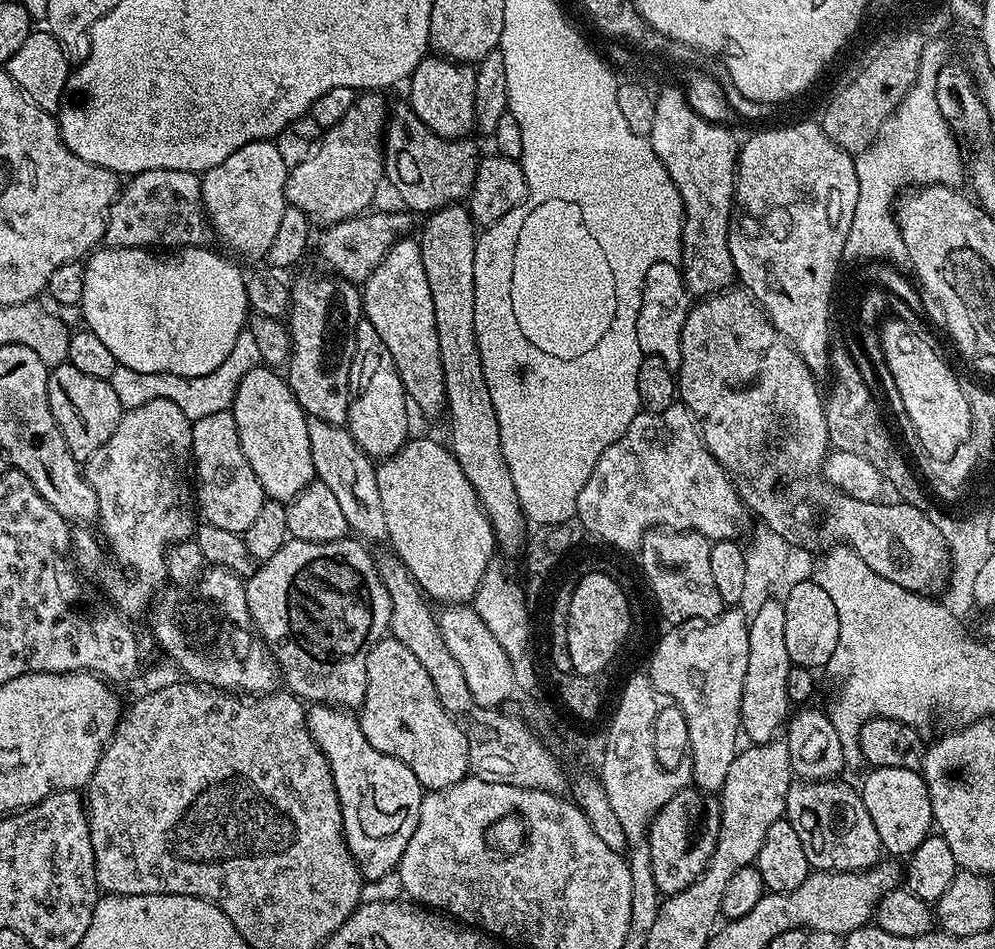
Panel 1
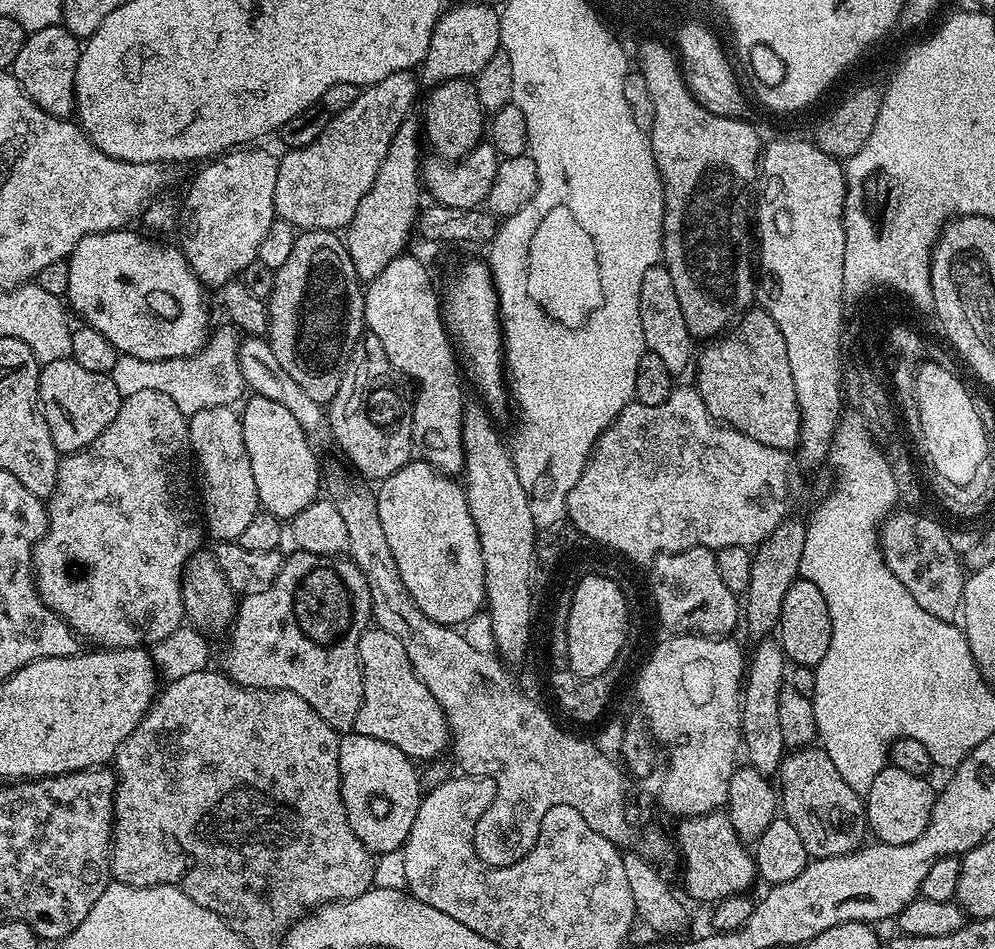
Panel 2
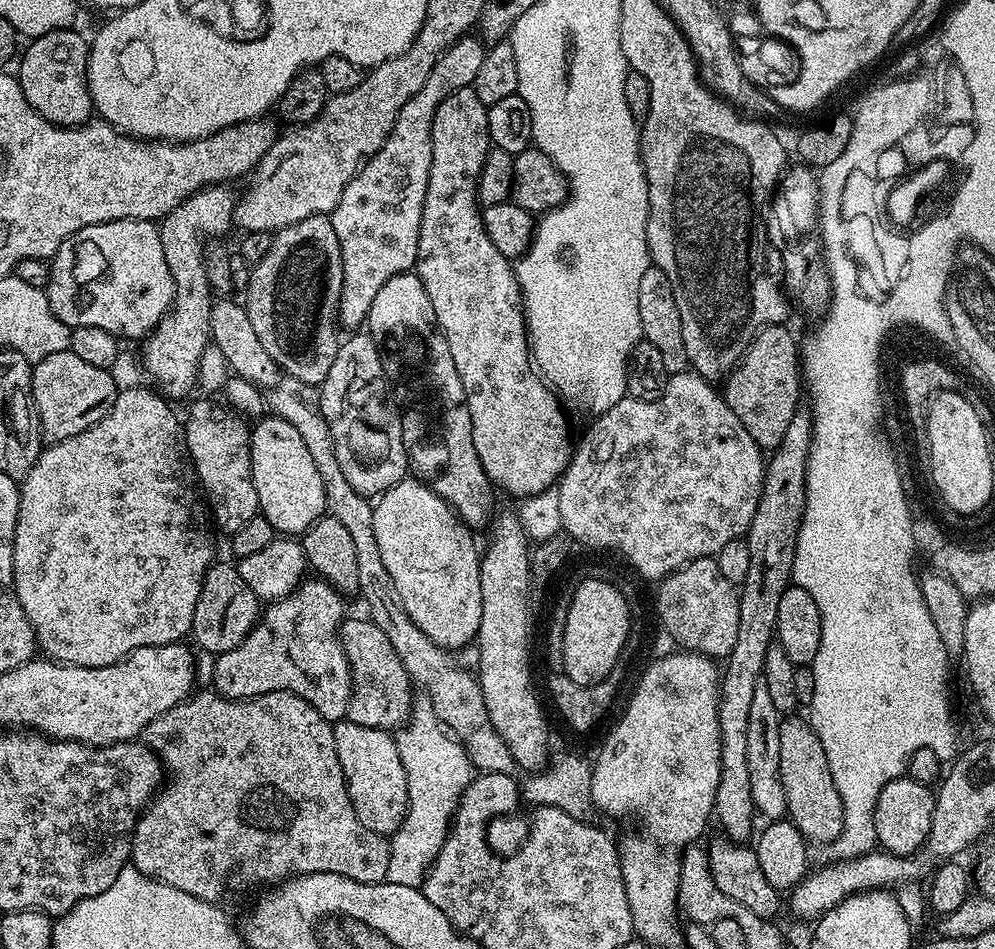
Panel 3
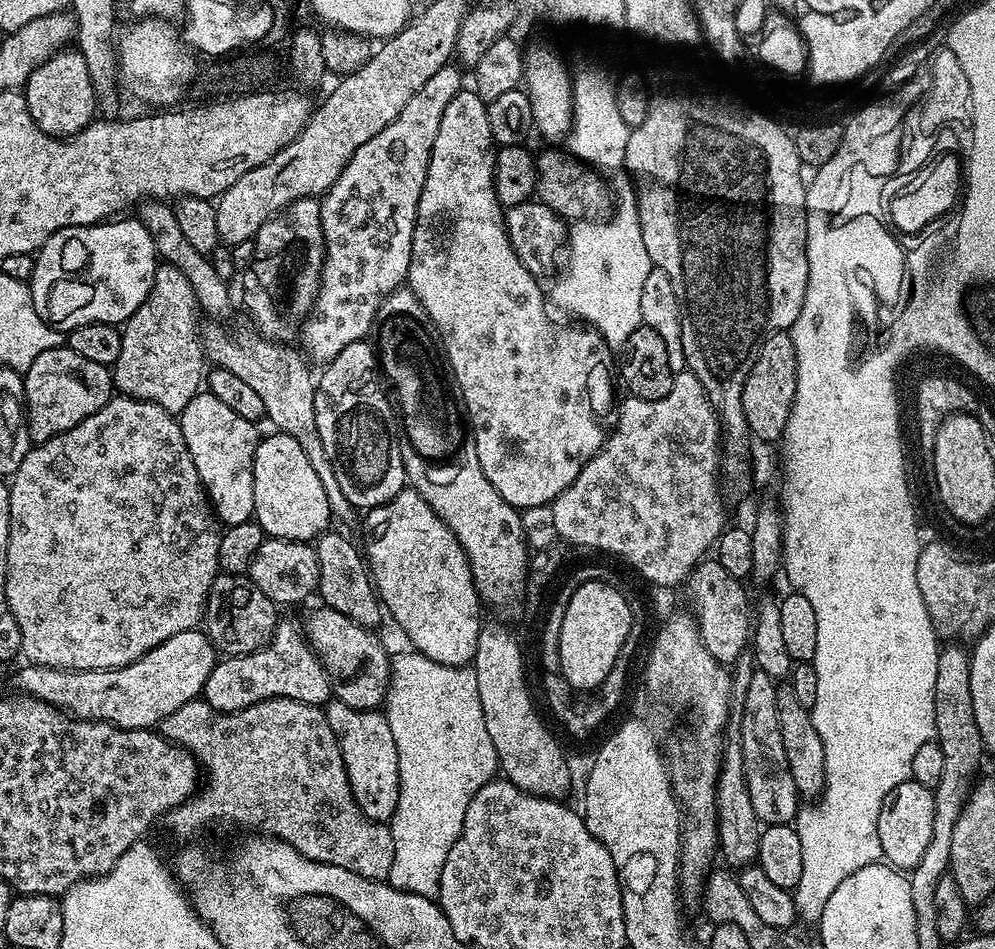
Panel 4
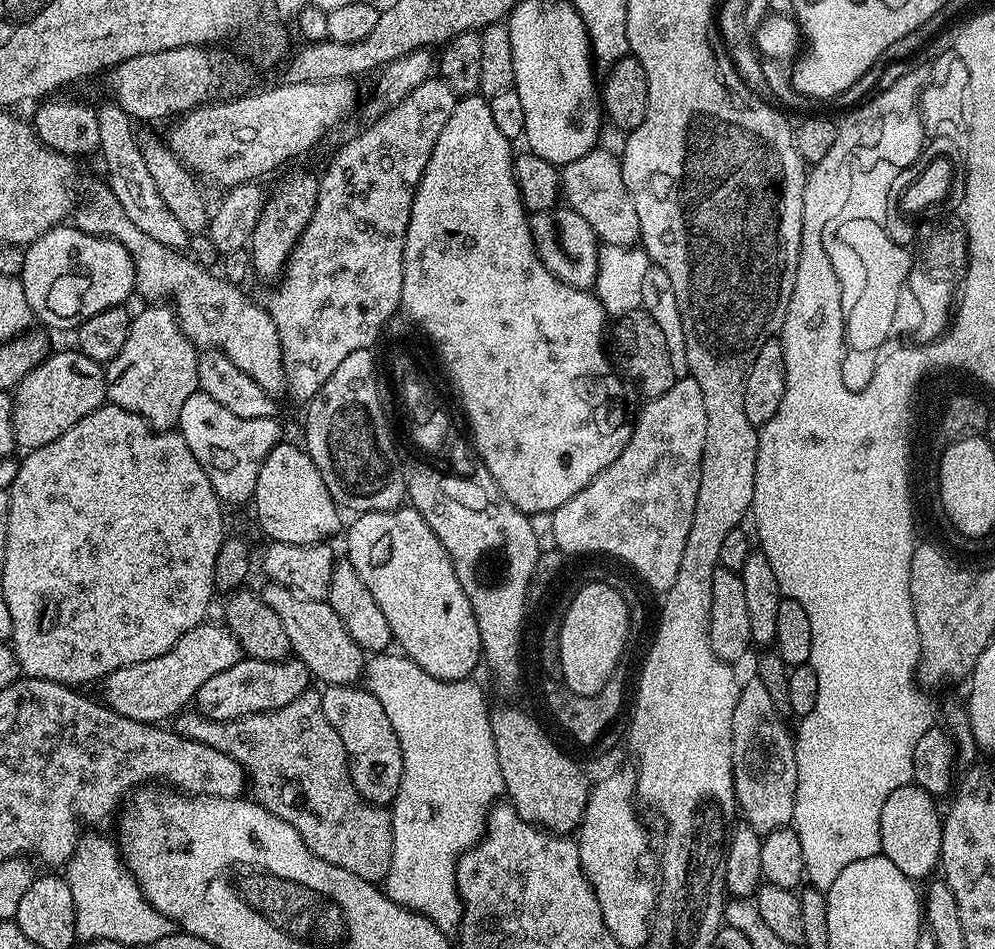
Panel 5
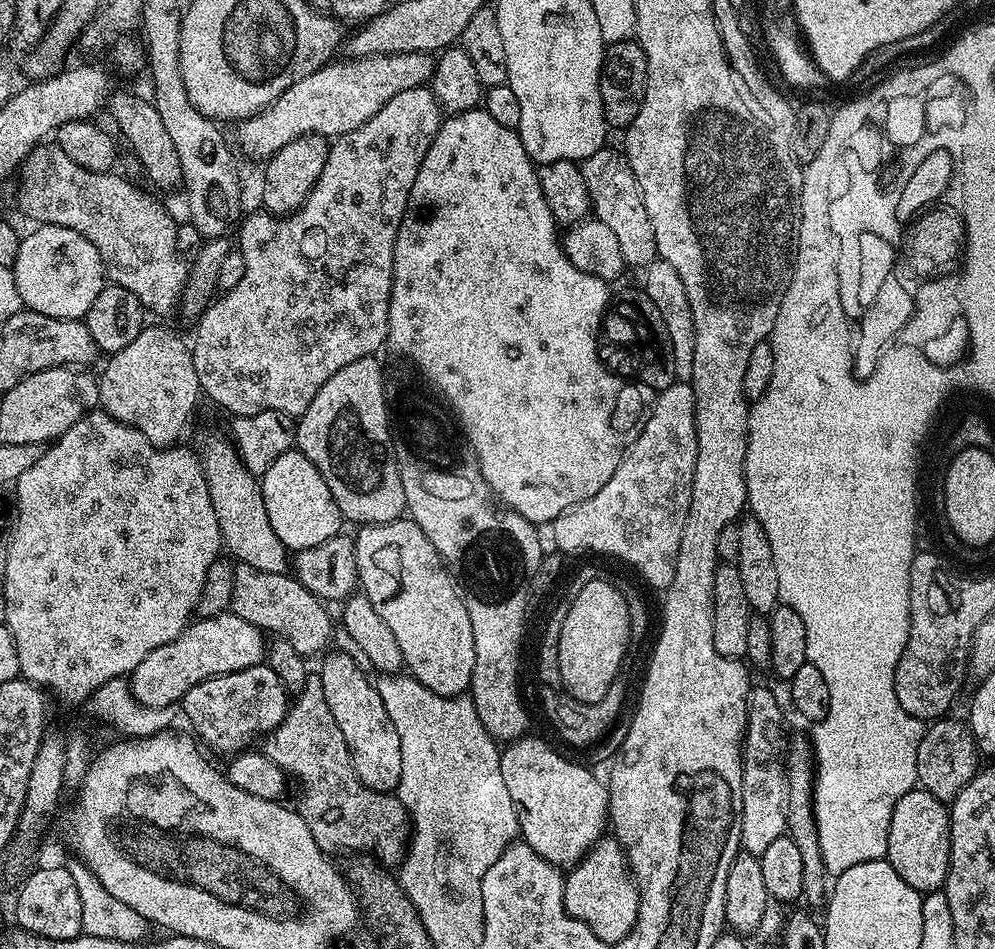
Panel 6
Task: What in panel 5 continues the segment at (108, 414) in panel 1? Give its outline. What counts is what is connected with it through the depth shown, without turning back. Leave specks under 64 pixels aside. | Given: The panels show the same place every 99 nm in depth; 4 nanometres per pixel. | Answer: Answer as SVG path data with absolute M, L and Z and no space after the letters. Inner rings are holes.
M53 351L16 385L12 396L12 429L21 449L31 450L46 446L46 442L54 442L54 438L66 434L70 426L105 403L105 369L98 362L86 358L86 354L71 351Z

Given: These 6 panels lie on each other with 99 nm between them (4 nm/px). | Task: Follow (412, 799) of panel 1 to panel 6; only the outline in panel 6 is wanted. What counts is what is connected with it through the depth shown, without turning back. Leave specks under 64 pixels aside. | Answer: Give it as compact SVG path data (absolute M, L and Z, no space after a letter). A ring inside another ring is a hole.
M332 650L323 657L324 665L318 669L322 694L326 694L326 706L330 706L334 722L338 722L339 735L346 742L358 778L370 790L395 793L402 778L402 742L386 714L386 706L382 706L375 683L368 681L367 674L356 665L357 657L349 652Z

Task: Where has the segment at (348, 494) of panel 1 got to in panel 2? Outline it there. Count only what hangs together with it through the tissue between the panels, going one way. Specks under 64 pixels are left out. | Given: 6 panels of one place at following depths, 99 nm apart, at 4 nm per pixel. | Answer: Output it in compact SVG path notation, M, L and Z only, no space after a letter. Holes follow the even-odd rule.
M245 335L239 341L237 362L241 367L242 378L249 393L270 398L273 402L286 406L286 410L290 410L290 414L298 418L298 426L302 426L306 438L314 446L329 443L332 431L328 425L325 405L314 402L314 398L308 397L306 390L302 390L302 386L298 386L298 382L294 382L294 378L290 378L286 370L282 370L282 365L278 363L278 358L274 358L274 350L268 345L264 336Z

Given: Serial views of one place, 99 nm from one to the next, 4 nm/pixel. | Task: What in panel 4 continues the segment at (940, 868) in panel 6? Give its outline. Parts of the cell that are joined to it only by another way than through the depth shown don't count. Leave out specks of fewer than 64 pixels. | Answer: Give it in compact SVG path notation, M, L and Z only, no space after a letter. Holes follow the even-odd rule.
M911 779L894 786L880 807L878 814L878 842L882 842L882 857L897 870L918 866L930 838L934 834L934 791Z

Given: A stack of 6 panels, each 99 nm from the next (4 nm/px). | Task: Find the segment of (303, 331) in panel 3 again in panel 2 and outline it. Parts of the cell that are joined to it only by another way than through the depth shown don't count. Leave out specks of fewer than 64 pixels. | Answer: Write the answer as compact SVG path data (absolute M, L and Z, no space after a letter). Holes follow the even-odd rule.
M301 231L299 235L297 235L294 246L290 250L290 256L286 258L286 262L282 262L282 266L275 269L272 278L272 293L266 297L268 307L268 330L266 339L268 345L274 350L274 358L278 358L278 363L282 365L282 370L286 370L286 374L290 374L290 378L294 378L294 382L298 382L298 386L302 386L302 390L306 390L308 397L314 398L314 402L325 406L332 403L334 394L338 394L338 386L342 386L344 368L348 364L350 354L354 350L354 346L359 342L360 337L363 336L366 331L366 325L364 323L364 288L362 287L362 281L356 277L354 262L348 253L347 243L345 243L341 237L339 240L336 236L339 235L337 235L335 231Z

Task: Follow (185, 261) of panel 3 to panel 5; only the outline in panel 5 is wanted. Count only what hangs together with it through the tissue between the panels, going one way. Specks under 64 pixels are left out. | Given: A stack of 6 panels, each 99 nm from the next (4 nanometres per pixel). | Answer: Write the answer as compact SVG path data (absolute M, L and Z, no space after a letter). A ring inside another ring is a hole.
M156 302L145 312L136 312L132 318L130 334L126 334L126 342L122 350L106 365L104 373L104 391L109 404L117 404L122 410L130 410L138 414L152 428L157 430L172 430L179 425L182 405L190 394L198 391L198 349L182 334L180 323L176 321L176 313L171 307Z

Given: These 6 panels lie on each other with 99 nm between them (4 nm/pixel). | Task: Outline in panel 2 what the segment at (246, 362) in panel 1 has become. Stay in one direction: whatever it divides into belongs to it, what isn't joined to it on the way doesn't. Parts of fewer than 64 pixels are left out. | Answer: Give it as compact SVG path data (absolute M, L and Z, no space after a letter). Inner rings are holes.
M235 327L216 329L209 335L207 343L194 355L174 359L142 359L134 355L117 355L114 370L109 376L123 398L140 390L155 390L173 399L178 410L190 417L200 410L213 406L237 405L245 395L246 385L241 367L237 362L240 336Z

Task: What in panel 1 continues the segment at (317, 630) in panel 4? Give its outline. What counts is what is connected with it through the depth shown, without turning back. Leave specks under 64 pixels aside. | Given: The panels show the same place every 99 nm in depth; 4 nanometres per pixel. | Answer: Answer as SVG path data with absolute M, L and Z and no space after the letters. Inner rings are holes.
M381 638L366 658L366 698L358 709L358 719L366 742L370 742L374 750L382 750L382 754L406 762L425 790L449 788L469 775L468 736L442 706L438 690L434 690L434 682L430 682L430 674L426 674L422 662L394 638Z

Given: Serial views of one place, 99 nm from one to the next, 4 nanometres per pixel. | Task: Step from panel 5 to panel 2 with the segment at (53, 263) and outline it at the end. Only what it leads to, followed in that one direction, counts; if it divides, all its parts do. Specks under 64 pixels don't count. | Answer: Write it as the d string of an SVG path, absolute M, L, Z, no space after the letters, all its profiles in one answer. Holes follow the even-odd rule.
M133 230L99 232L84 236L68 257L68 294L66 304L81 316L87 327L110 338L117 353L142 359L174 359L194 355L207 343L208 308L204 305L206 289L186 262L179 247L147 240Z

